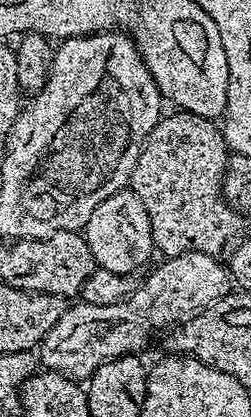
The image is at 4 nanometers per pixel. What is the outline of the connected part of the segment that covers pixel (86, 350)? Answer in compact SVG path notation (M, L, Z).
M187 252L177 256L169 256L161 259L161 264L140 285L138 284L131 294L117 304L110 306L94 306L76 302L73 306L65 307L62 318L54 325L54 330L46 334L46 338L38 345L38 360L49 372L61 372L63 376L69 376L77 382L87 381L88 377L98 370L106 362L110 362L119 356L131 356L143 353L143 348L151 342L152 336L167 333L175 329L177 324L184 323L199 312L204 312L210 306L214 306L222 298L226 298L233 291L234 281L231 271L219 263L217 257L201 252Z

